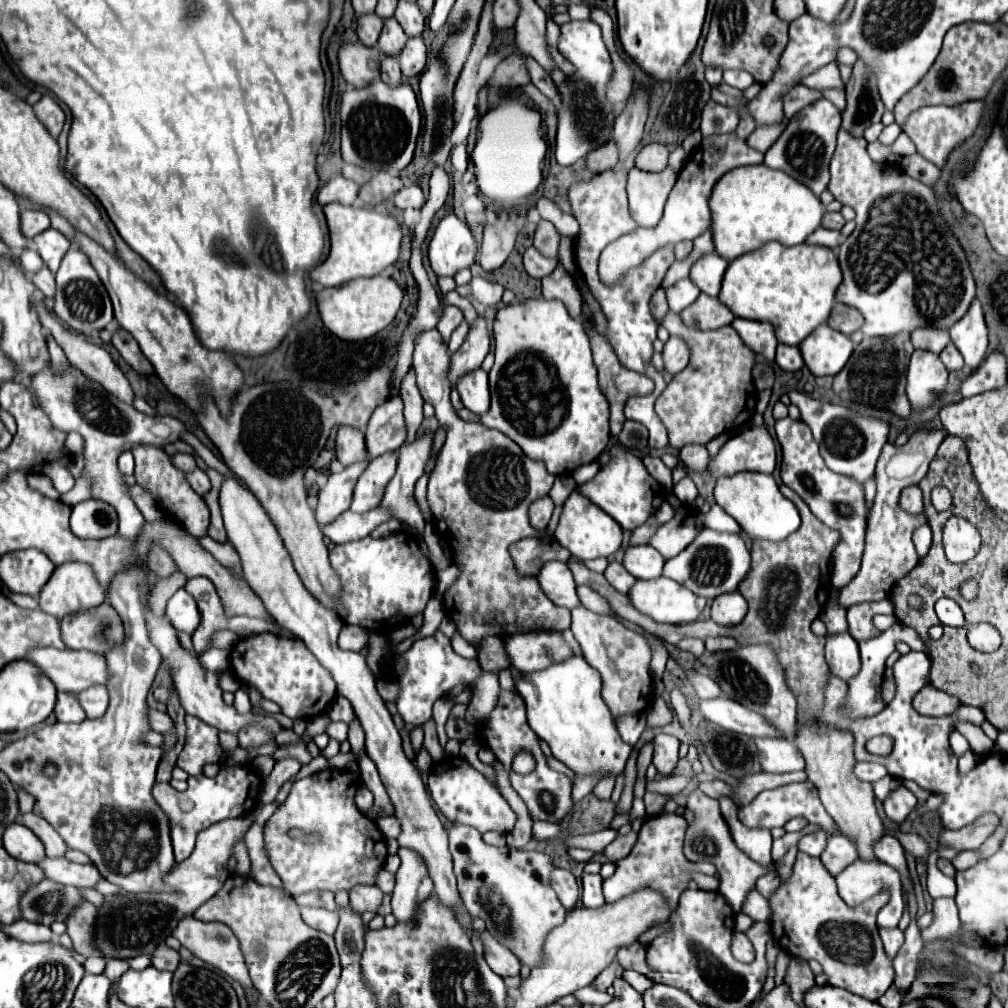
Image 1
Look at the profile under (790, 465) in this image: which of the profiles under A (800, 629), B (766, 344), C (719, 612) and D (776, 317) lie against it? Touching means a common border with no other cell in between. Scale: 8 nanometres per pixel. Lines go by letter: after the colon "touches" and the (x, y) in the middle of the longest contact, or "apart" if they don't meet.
A: touches (823, 523)
B: apart
C: apart
D: apart

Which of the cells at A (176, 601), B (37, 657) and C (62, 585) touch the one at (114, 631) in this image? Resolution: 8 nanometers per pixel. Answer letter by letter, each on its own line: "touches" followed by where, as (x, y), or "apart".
A: apart
B: touches (86, 650)
C: touches (82, 611)

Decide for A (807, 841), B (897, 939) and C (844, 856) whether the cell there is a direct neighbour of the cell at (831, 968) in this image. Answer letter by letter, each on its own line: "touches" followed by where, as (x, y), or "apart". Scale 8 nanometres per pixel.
A: touches (807, 854)
B: touches (882, 945)
C: touches (825, 867)

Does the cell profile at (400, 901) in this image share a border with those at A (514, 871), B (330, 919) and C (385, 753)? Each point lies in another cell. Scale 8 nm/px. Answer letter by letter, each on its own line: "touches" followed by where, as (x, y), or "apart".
A: apart
B: apart
C: touches (424, 865)

